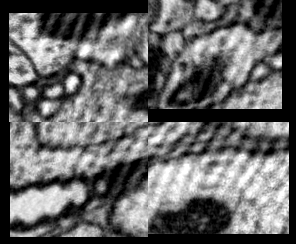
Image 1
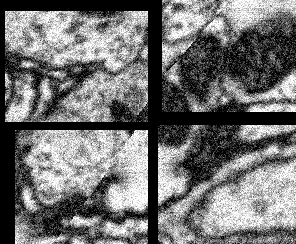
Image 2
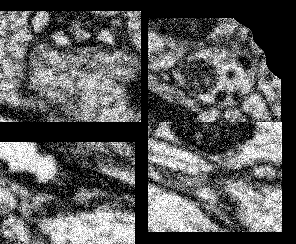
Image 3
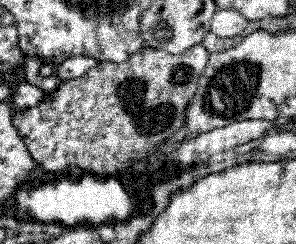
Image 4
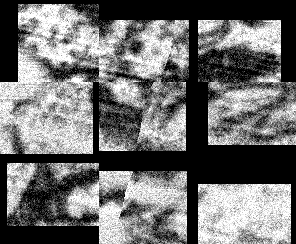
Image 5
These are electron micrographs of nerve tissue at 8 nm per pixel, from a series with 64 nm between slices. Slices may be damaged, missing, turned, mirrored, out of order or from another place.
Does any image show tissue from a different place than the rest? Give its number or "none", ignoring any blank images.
none

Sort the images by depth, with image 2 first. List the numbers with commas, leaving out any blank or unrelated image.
2, 5, 4, 3, 1

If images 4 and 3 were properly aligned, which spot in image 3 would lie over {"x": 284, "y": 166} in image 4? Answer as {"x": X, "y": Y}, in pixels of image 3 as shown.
{"x": 216, "y": 226}

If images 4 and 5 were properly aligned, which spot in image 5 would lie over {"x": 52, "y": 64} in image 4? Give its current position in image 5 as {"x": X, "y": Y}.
{"x": 53, "y": 75}

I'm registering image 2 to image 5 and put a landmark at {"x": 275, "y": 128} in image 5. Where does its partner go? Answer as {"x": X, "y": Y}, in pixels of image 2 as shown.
{"x": 292, "y": 148}

